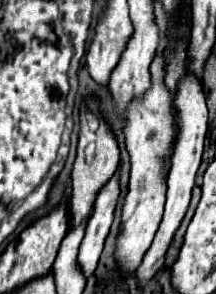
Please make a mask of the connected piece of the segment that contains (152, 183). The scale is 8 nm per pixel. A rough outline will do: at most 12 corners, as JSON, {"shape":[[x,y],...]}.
{"shape":[[164,57],[132,103],[114,259],[132,273],[164,213],[172,143]]}

